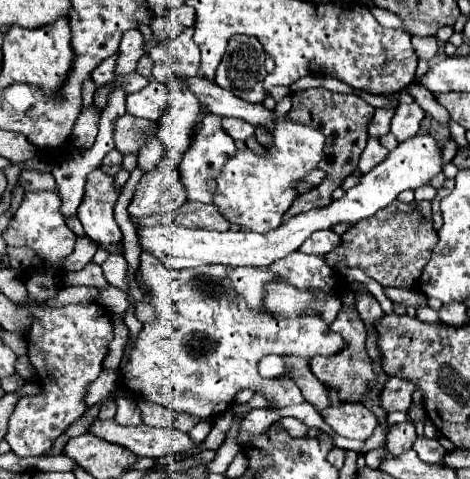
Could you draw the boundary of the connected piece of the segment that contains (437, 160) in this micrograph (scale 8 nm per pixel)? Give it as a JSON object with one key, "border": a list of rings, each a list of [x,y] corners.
{"border":[[[420,133],[398,143],[398,147],[390,151],[390,155],[380,165],[376,165],[370,173],[362,175],[362,181],[356,187],[348,189],[342,199],[334,199],[326,207],[316,207],[312,211],[292,215],[288,221],[280,223],[274,231],[268,231],[268,233],[224,231],[220,233],[220,231],[208,231],[208,229],[184,229],[184,227],[156,225],[156,227],[138,229],[138,237],[140,237],[142,251],[156,255],[170,269],[198,267],[198,265],[208,265],[208,263],[262,267],[290,255],[292,251],[298,251],[298,247],[314,231],[332,229],[338,223],[358,223],[360,219],[374,215],[378,209],[388,207],[402,191],[428,185],[432,177],[442,173],[442,169],[444,169],[442,149],[438,147],[436,137],[432,133]]]}

